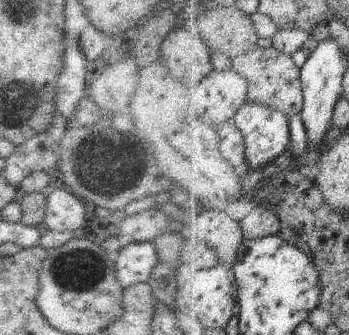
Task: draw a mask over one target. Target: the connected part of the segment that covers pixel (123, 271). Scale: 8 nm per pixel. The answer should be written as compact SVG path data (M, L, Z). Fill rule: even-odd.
M128 242L121 247L114 255L114 266L118 282L123 290L150 280L154 267L159 263L157 252L157 247L153 242Z

